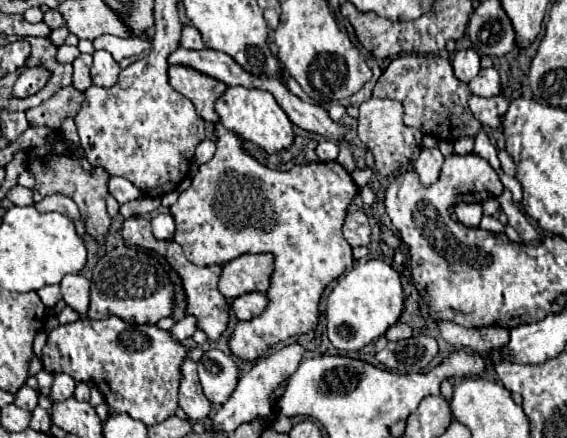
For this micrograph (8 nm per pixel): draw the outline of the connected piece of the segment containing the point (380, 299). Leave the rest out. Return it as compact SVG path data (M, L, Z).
M370 259L344 273L338 279L338 285L332 289L326 307L328 337L340 351L358 351L384 335L386 329L398 321L402 309L404 293L398 271L380 259Z

